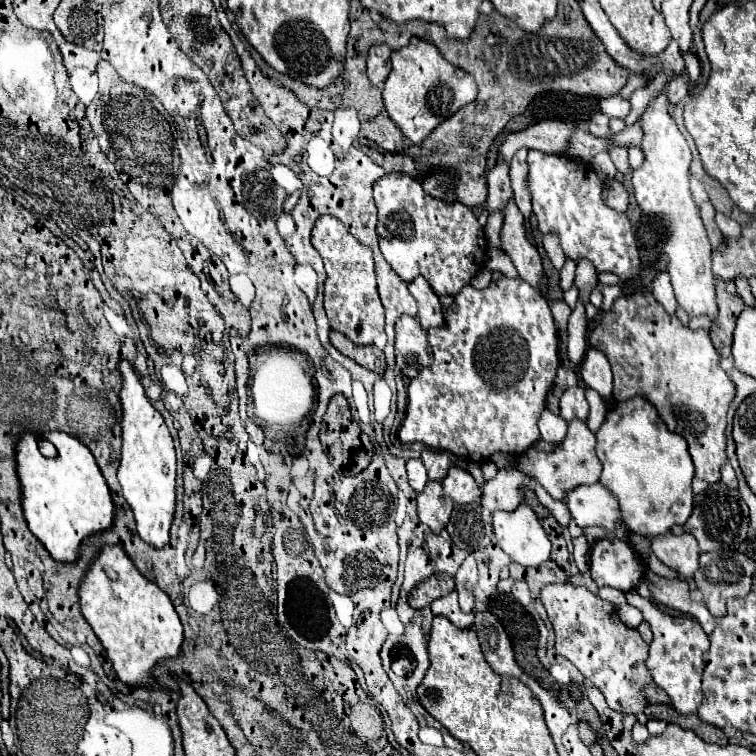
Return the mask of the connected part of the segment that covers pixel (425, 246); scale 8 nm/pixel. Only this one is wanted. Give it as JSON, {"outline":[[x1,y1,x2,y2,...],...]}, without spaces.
{"outline":[[396,172,374,182,374,202,378,206,382,256,402,280,412,282,416,276,424,276,438,296,454,296,484,268,488,242,484,228,468,206,436,200,422,190,420,180]]}

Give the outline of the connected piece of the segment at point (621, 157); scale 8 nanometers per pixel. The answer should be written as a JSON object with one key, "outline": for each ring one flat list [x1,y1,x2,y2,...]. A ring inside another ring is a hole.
{"outline":[[614,146,610,152,610,158,612,158,612,162,616,164,616,168,618,168,618,172,628,172,630,170,630,166,628,166,628,148,620,148,620,146]]}

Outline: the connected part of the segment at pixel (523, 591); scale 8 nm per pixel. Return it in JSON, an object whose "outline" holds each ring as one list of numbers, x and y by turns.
{"outline":[[520,580,520,582,514,582,514,586,512,586,512,596,520,602,520,604,530,604,530,600,532,600,532,596,530,596,530,590,528,590,528,584,524,584,524,580]]}

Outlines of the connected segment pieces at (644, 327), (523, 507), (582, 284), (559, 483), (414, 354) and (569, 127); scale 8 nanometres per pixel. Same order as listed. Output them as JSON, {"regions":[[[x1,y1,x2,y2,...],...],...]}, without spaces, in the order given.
{"regions":[[[650,290,620,296,610,312,602,314,600,326,596,326,588,344,608,358,614,374,614,400,624,402,632,396,644,396,654,404,670,432,680,434,688,442,688,452,694,460,696,478,714,484,720,480,720,466,726,462,726,412,734,400,734,384,720,366,720,356,706,330,690,330,678,316,668,314,662,304,656,302]],[[520,504,514,512,498,510,492,518,498,544,512,562,522,566,538,566,548,560,550,540,528,504]],[[578,260,576,262,576,286,580,290,580,298,584,302,588,302,590,290,596,286,598,282,598,272,594,268,594,264,590,260]],[[572,420,570,426,568,426,568,436,564,438,564,442,556,450,544,452,544,450,538,450,538,448,532,446,528,452,524,452,520,456,518,468,522,472,526,472,528,476,534,476,554,500,564,502,566,494,572,488,578,488,582,484,598,482,600,472,602,472,602,464,596,456,594,446,596,446,596,436,588,430,588,426,582,424,580,420]],[[400,316,396,320,396,366,406,378,416,378,424,366,432,364,430,344,426,330,412,316]],[[540,120,522,132,512,132,500,146,500,160,512,160,516,150,534,148,546,154,566,154,566,142,574,132,574,124,562,120]]]}

